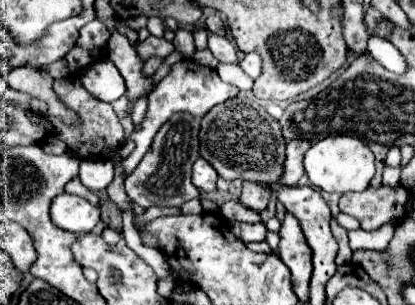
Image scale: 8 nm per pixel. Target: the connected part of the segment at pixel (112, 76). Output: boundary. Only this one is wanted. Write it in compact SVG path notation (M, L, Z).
M102 58L96 60L96 64L88 64L80 72L80 82L88 92L92 92L92 96L104 102L114 102L126 92L124 80L110 58Z

